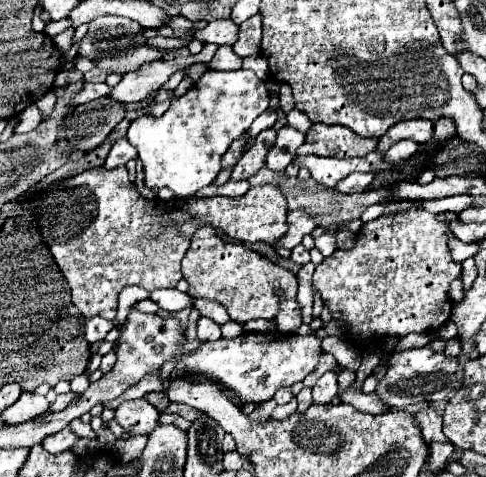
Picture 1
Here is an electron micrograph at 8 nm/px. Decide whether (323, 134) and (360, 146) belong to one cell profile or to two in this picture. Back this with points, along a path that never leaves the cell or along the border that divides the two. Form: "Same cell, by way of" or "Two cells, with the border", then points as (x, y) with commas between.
Same cell, by way of (348, 134)

